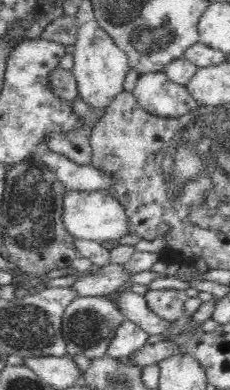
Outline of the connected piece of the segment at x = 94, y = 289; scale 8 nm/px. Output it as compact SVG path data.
M124 264L102 265L95 274L90 274L74 282L72 288L80 297L112 295L129 286L131 275L124 270Z

